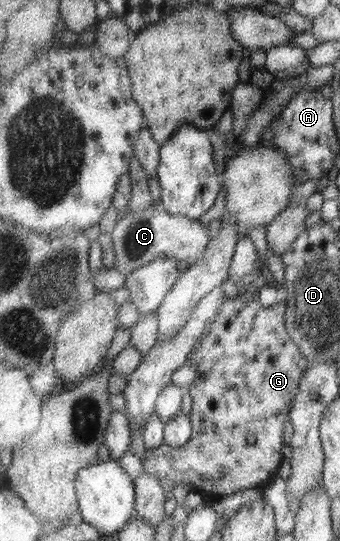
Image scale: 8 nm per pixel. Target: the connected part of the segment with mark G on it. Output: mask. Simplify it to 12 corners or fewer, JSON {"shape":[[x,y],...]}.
{"shape":[[229,294],[187,362],[193,436],[143,470],[264,487],[310,362],[286,303]]}

